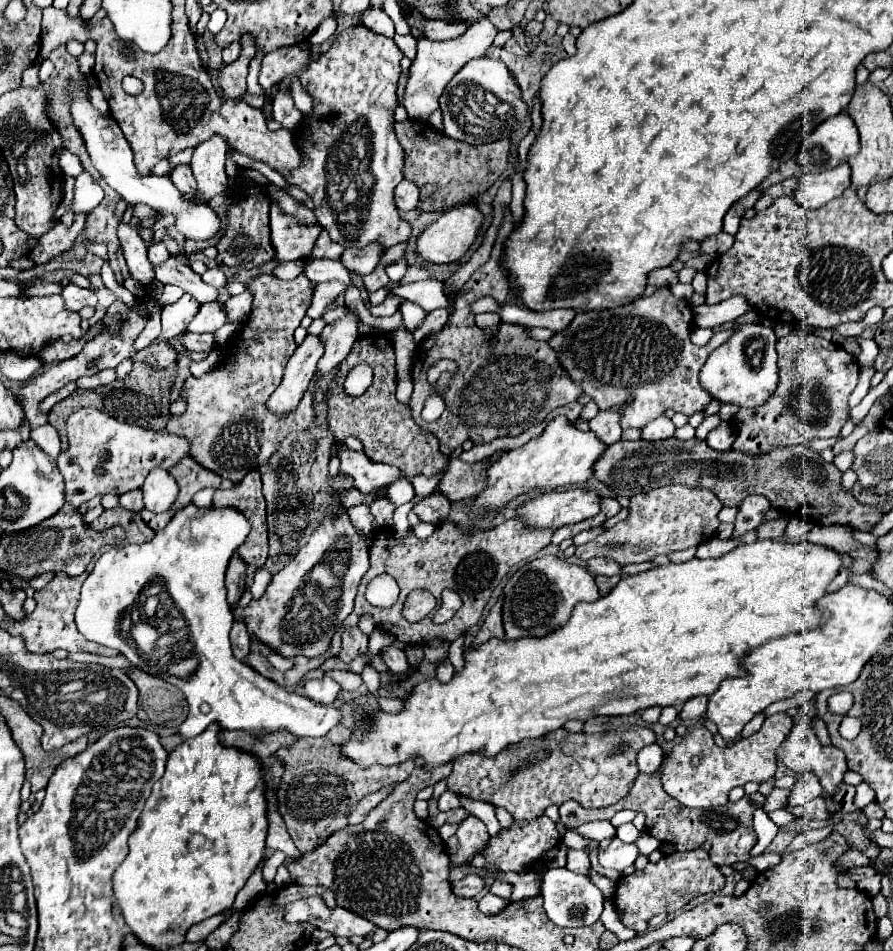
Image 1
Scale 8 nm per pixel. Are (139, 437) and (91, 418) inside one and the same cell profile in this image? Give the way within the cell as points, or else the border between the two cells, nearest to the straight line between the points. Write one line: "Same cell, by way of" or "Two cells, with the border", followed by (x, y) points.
Same cell, by way of (125, 433)

